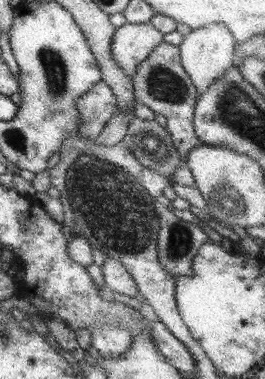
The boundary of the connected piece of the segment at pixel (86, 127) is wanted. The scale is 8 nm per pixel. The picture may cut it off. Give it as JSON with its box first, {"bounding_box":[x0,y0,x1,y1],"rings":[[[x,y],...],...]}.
{"bounding_box":[77,82,117,139],"rings":[[[98,82],[78,98],[77,105],[82,117],[79,132],[84,138],[95,139],[117,113],[117,96],[109,84]]]}

